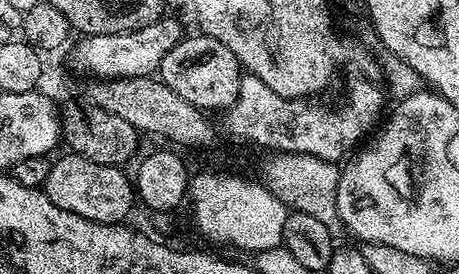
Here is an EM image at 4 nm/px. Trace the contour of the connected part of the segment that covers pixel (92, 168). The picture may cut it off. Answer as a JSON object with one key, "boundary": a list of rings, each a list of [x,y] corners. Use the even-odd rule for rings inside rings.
{"boundary":[[[65,152],[65,155],[43,174],[43,189],[51,204],[63,208],[63,212],[75,212],[75,216],[83,216],[87,220],[121,224],[135,206],[135,186],[125,175],[126,171],[119,166],[95,164],[95,160],[87,160],[81,154]]]}

